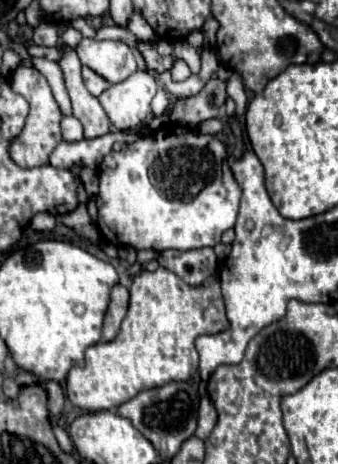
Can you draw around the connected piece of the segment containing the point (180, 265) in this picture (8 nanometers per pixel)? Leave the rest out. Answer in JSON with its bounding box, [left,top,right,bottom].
[158,247,218,287]

